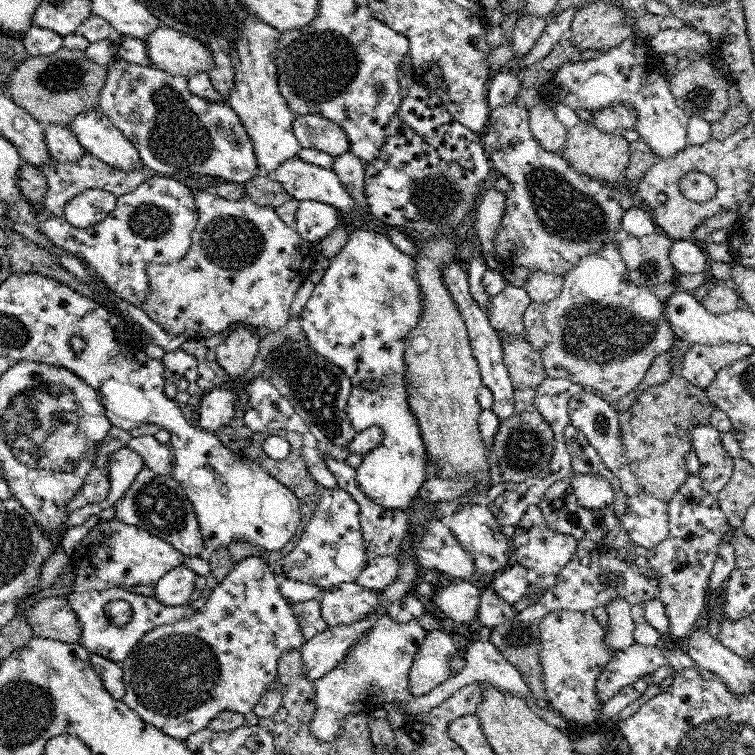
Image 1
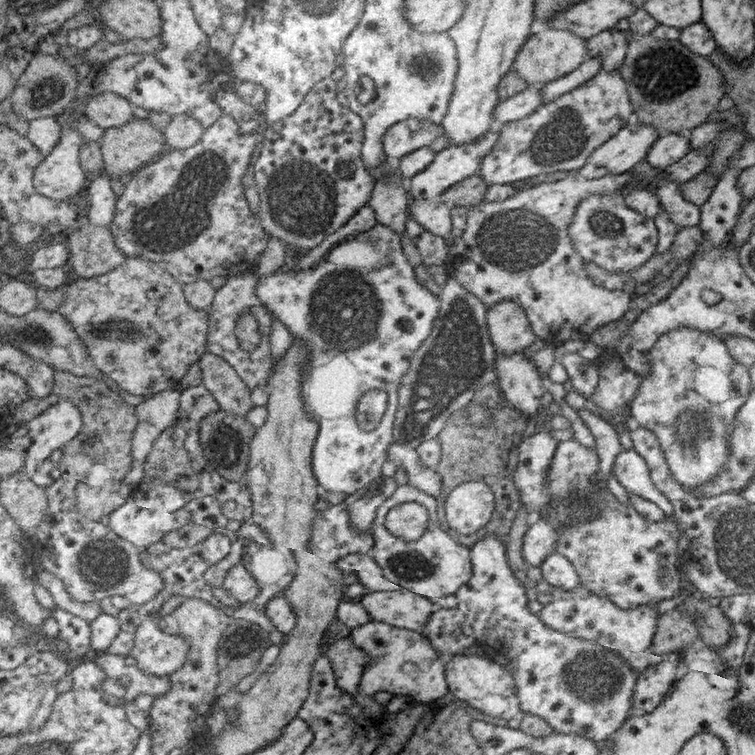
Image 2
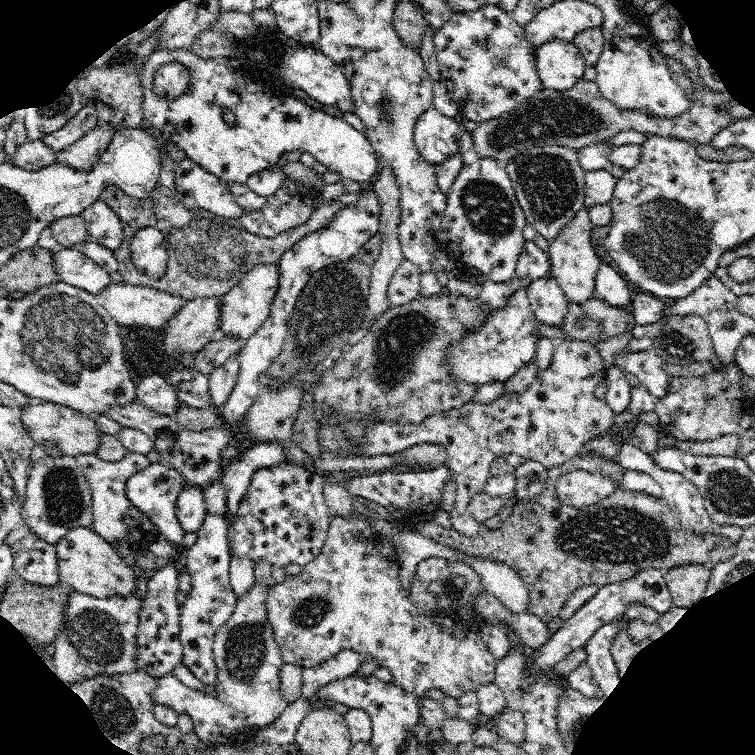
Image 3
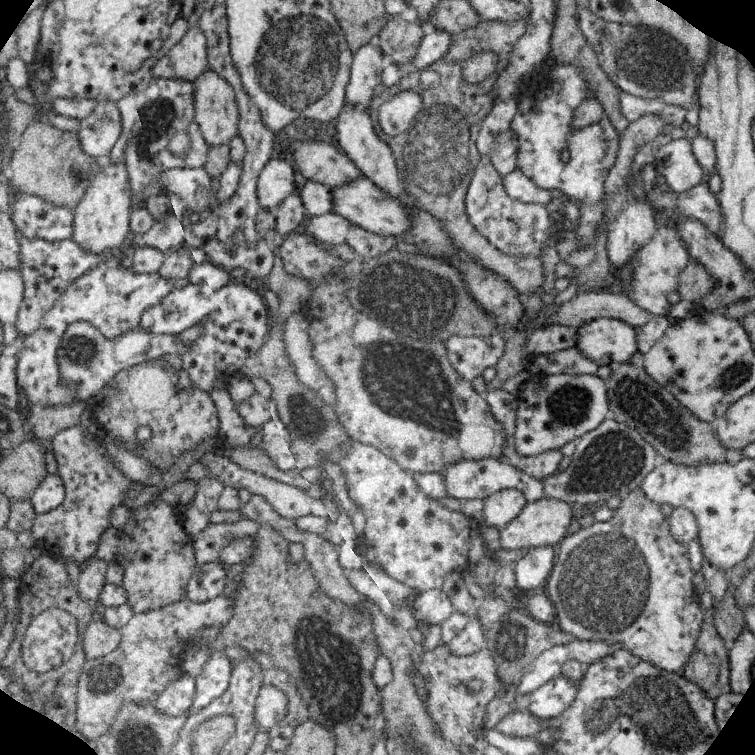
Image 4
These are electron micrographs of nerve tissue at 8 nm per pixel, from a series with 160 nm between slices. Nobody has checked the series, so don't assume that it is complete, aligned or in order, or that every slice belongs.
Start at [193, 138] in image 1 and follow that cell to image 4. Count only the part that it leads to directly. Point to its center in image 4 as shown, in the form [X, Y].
[277, 181]

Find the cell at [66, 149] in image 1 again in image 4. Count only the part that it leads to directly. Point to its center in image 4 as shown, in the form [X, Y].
[366, 72]

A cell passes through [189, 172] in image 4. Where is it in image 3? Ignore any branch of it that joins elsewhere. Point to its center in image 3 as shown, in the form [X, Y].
[153, 489]

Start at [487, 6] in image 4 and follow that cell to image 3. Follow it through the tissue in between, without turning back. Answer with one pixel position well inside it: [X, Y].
[83, 122]

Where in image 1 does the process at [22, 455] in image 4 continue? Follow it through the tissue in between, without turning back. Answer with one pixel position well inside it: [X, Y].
[603, 157]

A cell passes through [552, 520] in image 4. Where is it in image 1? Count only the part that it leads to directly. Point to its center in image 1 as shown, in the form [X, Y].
[343, 605]

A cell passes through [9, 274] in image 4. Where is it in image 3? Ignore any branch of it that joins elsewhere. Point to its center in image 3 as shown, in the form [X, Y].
[247, 655]

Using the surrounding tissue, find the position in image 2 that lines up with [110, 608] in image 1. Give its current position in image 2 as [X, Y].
[634, 604]

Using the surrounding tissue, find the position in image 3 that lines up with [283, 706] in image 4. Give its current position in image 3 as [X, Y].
[639, 586]

